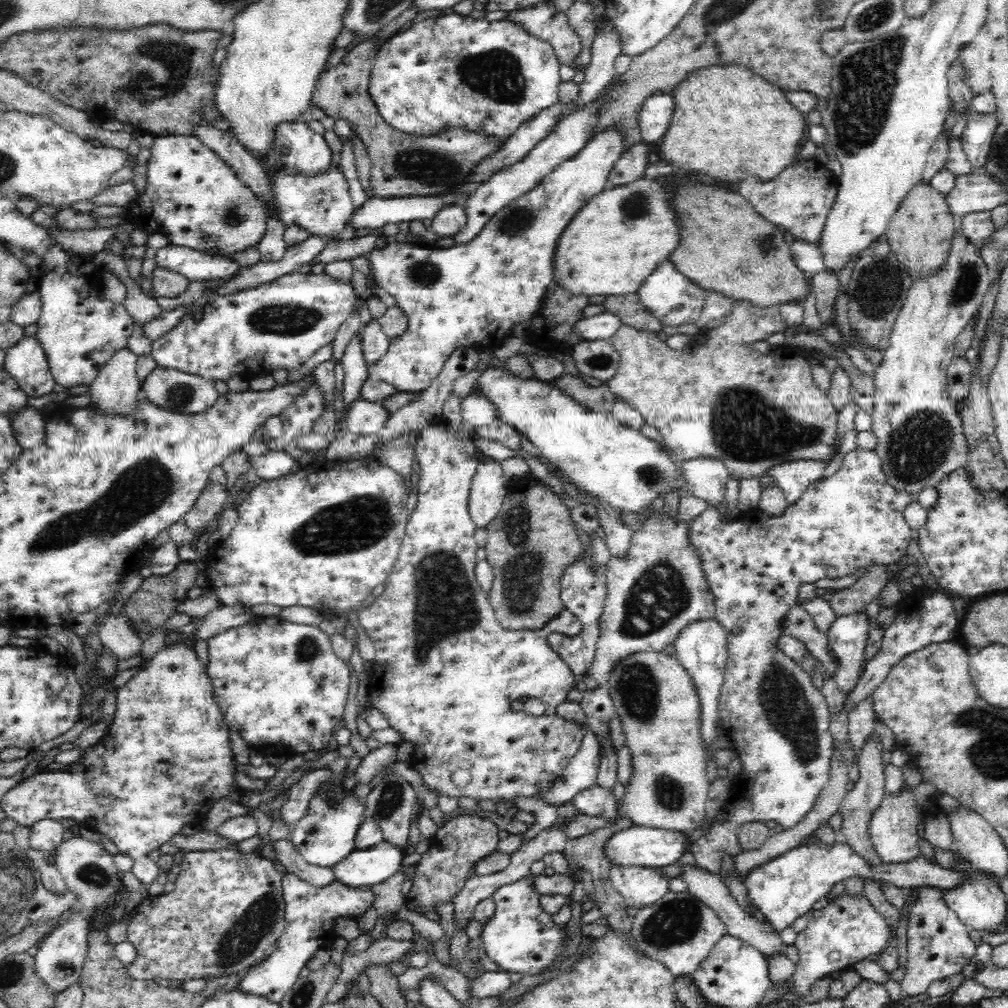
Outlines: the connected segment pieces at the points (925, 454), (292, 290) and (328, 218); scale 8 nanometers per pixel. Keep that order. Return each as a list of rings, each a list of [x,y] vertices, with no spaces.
[[[955,232],[951,248],[948,262],[940,272],[913,280],[891,331],[888,346],[884,348],[884,356],[872,376],[874,391],[870,431],[876,435],[876,448],[873,451],[879,456],[887,483],[900,491],[908,491],[911,500],[917,500],[918,494],[925,488],[936,488],[942,479],[961,468],[968,454],[959,414],[961,405],[951,400],[948,394],[947,368],[955,357],[958,336],[965,330],[988,292],[990,277],[977,247],[970,245],[963,234]]]
[[[296,270],[292,273],[284,274],[284,276],[277,278],[272,282],[264,282],[258,284],[258,286],[252,286],[252,288],[242,288],[242,290],[236,290],[236,292],[230,292],[230,294],[222,294],[220,296],[212,297],[201,309],[202,316],[196,320],[191,311],[186,312],[182,318],[180,318],[180,323],[172,328],[169,332],[166,332],[159,340],[152,342],[150,346],[150,352],[156,361],[157,366],[164,368],[173,368],[182,372],[188,372],[188,374],[195,374],[201,376],[207,381],[216,382],[217,380],[223,380],[227,382],[231,376],[239,376],[243,380],[246,379],[246,374],[262,374],[262,370],[268,370],[267,374],[272,374],[279,369],[286,370],[287,374],[290,374],[292,371],[299,369],[313,354],[316,354],[317,350],[320,350],[322,346],[334,342],[334,339],[350,314],[352,314],[352,308],[354,306],[354,290],[351,283],[347,281],[341,281],[336,278],[328,276],[325,272],[323,273],[307,273],[300,274],[299,270]]]
[[[335,161],[321,175],[300,175],[287,171],[286,168],[276,168],[270,172],[269,182],[276,194],[276,211],[274,215],[284,226],[298,225],[309,235],[332,237],[337,240],[354,240],[355,230],[348,228],[354,206],[349,196],[348,184],[340,165]]]

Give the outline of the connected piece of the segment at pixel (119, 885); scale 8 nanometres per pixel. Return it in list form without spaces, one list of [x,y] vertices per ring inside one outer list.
[[[74,836],[60,844],[55,850],[52,863],[56,865],[56,868],[60,871],[60,874],[65,880],[67,890],[72,892],[75,900],[72,902],[72,906],[57,918],[58,922],[52,924],[52,926],[48,928],[48,932],[44,932],[44,934],[36,940],[36,944],[34,944],[36,948],[40,948],[45,938],[52,931],[56,930],[56,928],[64,924],[72,913],[81,911],[82,909],[94,910],[103,904],[107,904],[110,899],[111,901],[114,900],[114,898],[116,898],[114,896],[118,896],[118,894],[121,895],[121,893],[125,891],[121,875],[114,864],[113,855],[107,850],[104,850],[102,845],[82,839],[80,836]]]

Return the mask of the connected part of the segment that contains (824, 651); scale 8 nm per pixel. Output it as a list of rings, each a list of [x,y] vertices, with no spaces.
[[[796,604],[788,610],[783,624],[780,624],[780,632],[802,642],[807,652],[815,656],[828,673],[833,674],[836,671],[836,659],[830,651],[826,635],[817,627],[813,618],[806,613],[804,607]]]

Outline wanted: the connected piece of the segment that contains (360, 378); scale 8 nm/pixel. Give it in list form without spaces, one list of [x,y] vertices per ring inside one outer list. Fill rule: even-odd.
[[[358,332],[346,347],[344,357],[341,360],[341,364],[345,370],[343,389],[345,406],[359,399],[358,390],[360,390],[362,382],[368,377],[368,373],[366,373],[366,360],[363,357],[360,340],[361,337]]]

